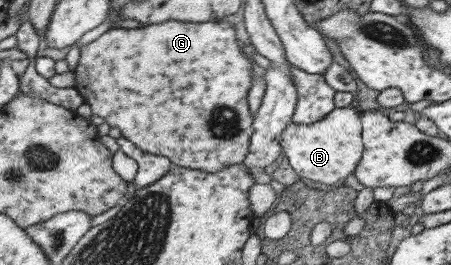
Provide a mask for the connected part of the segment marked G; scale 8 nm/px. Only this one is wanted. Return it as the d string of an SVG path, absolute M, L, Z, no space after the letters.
M169 20L161 23L140 25L138 28L111 28L102 33L95 41L82 45L79 50L74 73L74 88L90 107L93 115L103 118L110 127L117 127L120 135L135 144L141 151L151 155L166 157L171 165L215 173L222 167L241 164L248 152L250 137L253 133L252 115L248 110L247 92L251 85L251 59L245 58L237 41L234 27L228 21L208 20L201 23Z

